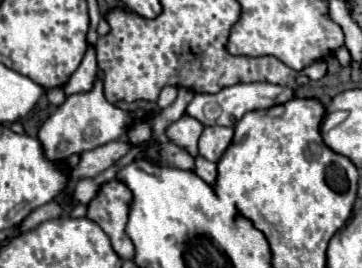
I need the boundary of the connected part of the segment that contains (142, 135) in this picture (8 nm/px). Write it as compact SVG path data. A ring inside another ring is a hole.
M140 123L134 125L134 129L130 129L130 133L126 133L126 137L132 141L132 145L142 145L150 139L150 123Z

